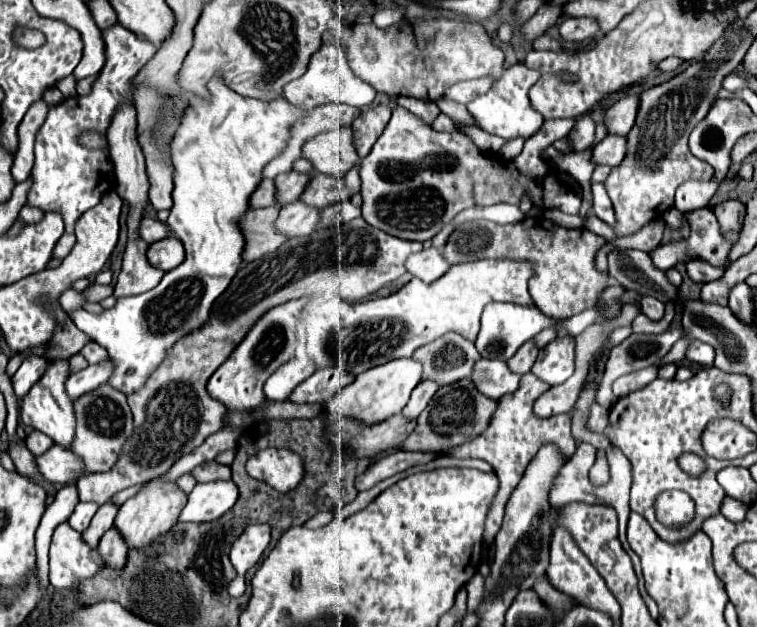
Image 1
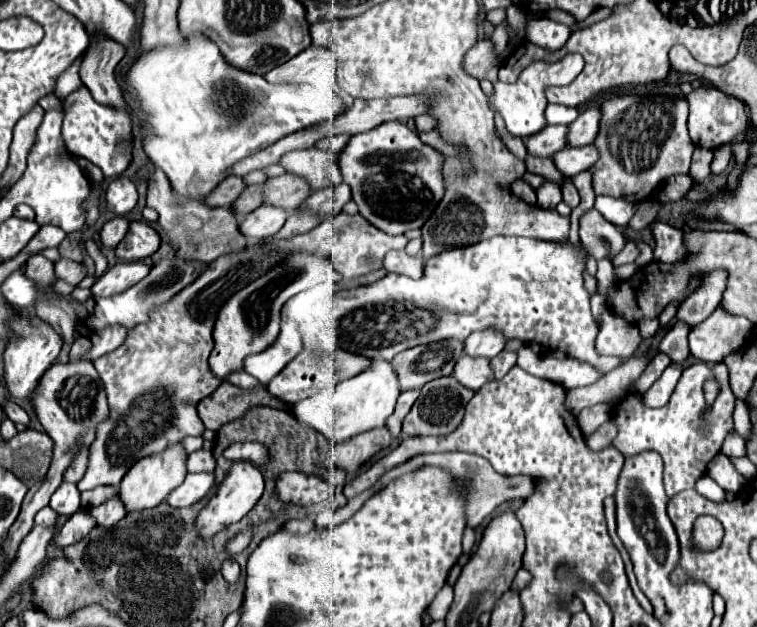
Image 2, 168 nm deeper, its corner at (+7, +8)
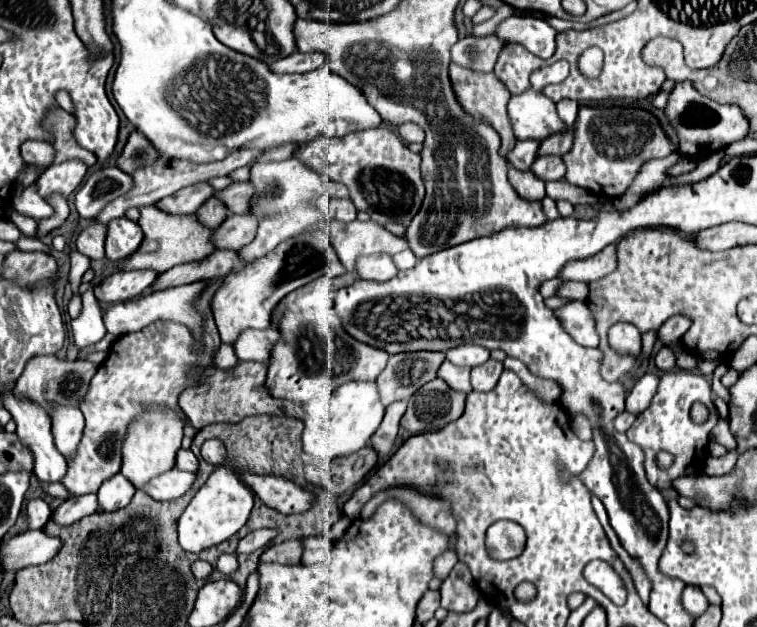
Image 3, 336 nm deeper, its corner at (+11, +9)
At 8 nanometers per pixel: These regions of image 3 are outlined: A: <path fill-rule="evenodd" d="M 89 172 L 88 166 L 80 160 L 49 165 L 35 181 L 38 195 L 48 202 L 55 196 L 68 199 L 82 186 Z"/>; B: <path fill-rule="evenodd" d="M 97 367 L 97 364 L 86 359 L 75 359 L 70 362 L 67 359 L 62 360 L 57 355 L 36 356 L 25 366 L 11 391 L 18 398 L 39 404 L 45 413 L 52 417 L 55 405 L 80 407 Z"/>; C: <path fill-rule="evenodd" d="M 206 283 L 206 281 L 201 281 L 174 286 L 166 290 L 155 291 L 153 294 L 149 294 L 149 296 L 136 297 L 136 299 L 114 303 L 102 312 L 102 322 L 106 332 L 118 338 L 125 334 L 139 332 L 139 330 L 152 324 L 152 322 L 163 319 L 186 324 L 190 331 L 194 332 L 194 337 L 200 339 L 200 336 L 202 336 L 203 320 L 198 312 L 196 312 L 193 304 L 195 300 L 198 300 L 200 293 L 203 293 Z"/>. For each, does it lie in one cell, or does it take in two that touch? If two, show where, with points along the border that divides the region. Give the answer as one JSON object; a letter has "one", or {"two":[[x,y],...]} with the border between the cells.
{"A":"one","B":"one","C":"one"}

